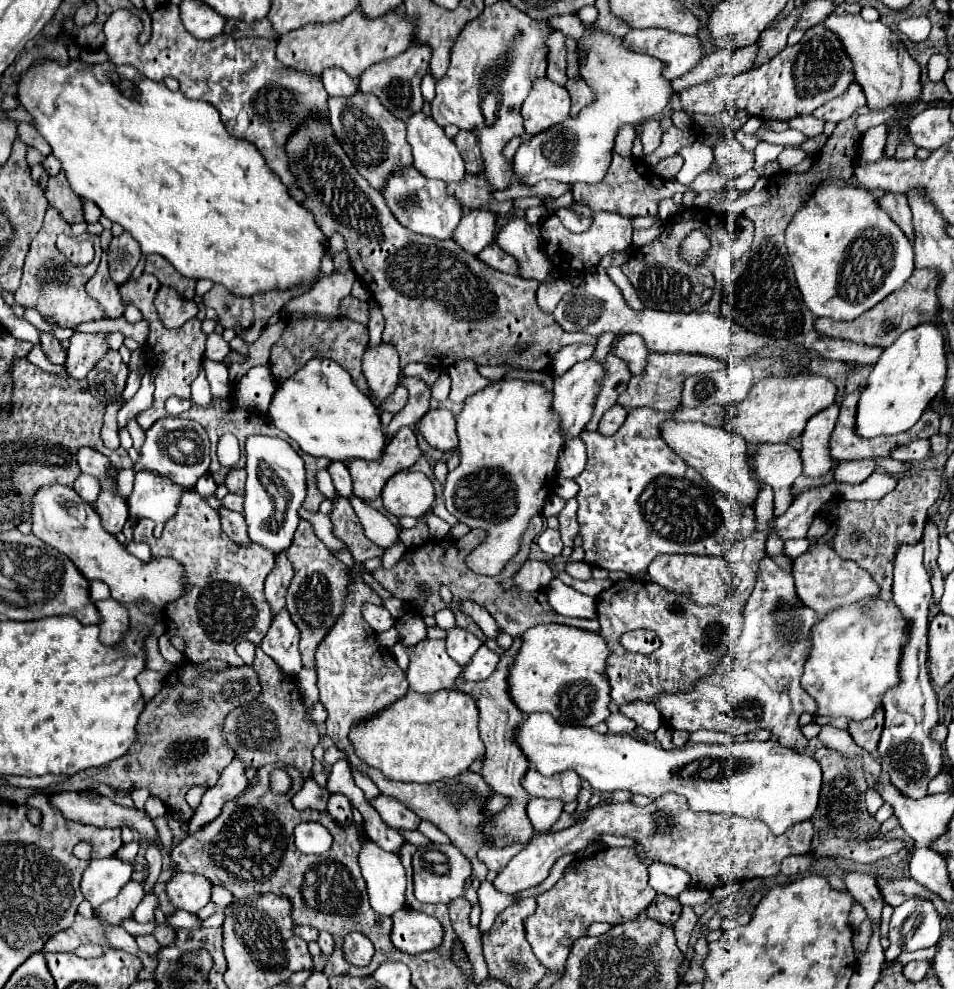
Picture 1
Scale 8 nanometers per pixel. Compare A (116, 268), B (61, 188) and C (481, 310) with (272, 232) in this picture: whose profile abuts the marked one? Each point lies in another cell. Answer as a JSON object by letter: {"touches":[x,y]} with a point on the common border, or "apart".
{"A":{"touches":[135,240]},"B":{"touches":[71,185]},"C":{"touches":[315,220]}}

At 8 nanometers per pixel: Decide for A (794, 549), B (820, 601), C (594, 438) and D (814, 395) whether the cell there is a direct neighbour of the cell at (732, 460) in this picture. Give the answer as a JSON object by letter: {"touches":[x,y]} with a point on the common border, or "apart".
{"A":"apart","B":"apart","C":{"touches":[683,421]},"D":{"touches":[739,434]}}

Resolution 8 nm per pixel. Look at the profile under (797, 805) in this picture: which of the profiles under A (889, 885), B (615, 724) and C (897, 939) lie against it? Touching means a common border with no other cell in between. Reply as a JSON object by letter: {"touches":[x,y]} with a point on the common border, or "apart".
{"A":"apart","B":{"touches":[619,733]},"C":"apart"}

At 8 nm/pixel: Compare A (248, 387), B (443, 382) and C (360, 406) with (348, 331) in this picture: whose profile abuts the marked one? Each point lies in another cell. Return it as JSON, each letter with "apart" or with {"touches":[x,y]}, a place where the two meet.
{"A":{"touches":[272,373]},"B":"apart","C":{"touches":[335,362]}}

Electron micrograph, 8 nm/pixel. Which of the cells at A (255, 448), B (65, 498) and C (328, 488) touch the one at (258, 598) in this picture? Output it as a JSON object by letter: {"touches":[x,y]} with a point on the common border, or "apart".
{"A":{"touches":[264,546]},"B":{"touches":[179,562]},"C":"apart"}

